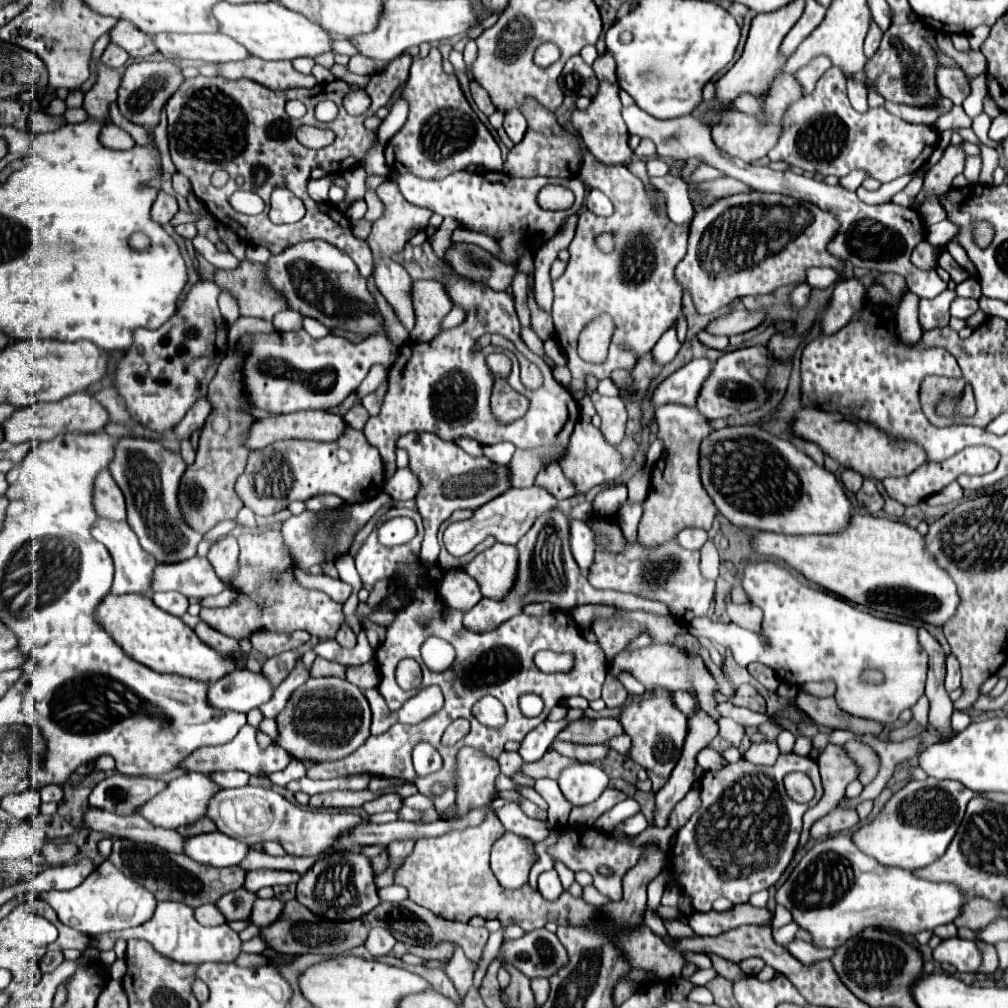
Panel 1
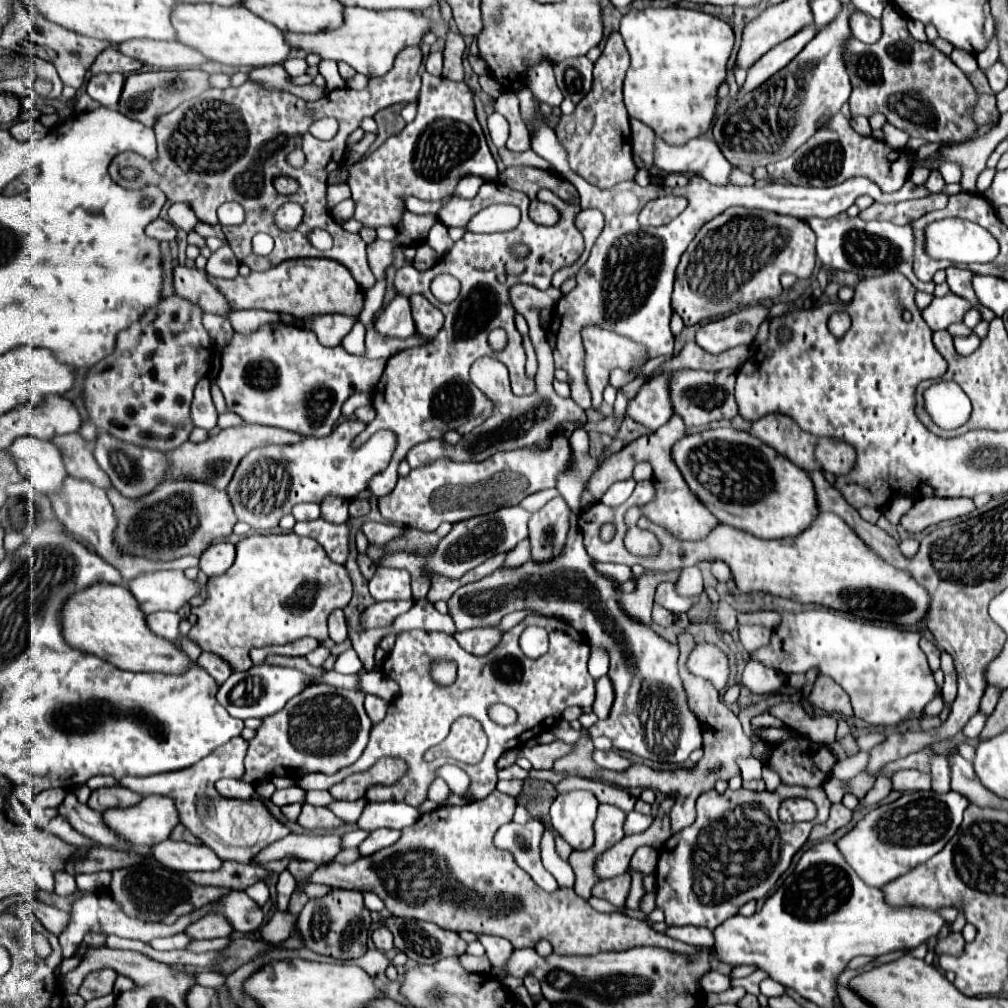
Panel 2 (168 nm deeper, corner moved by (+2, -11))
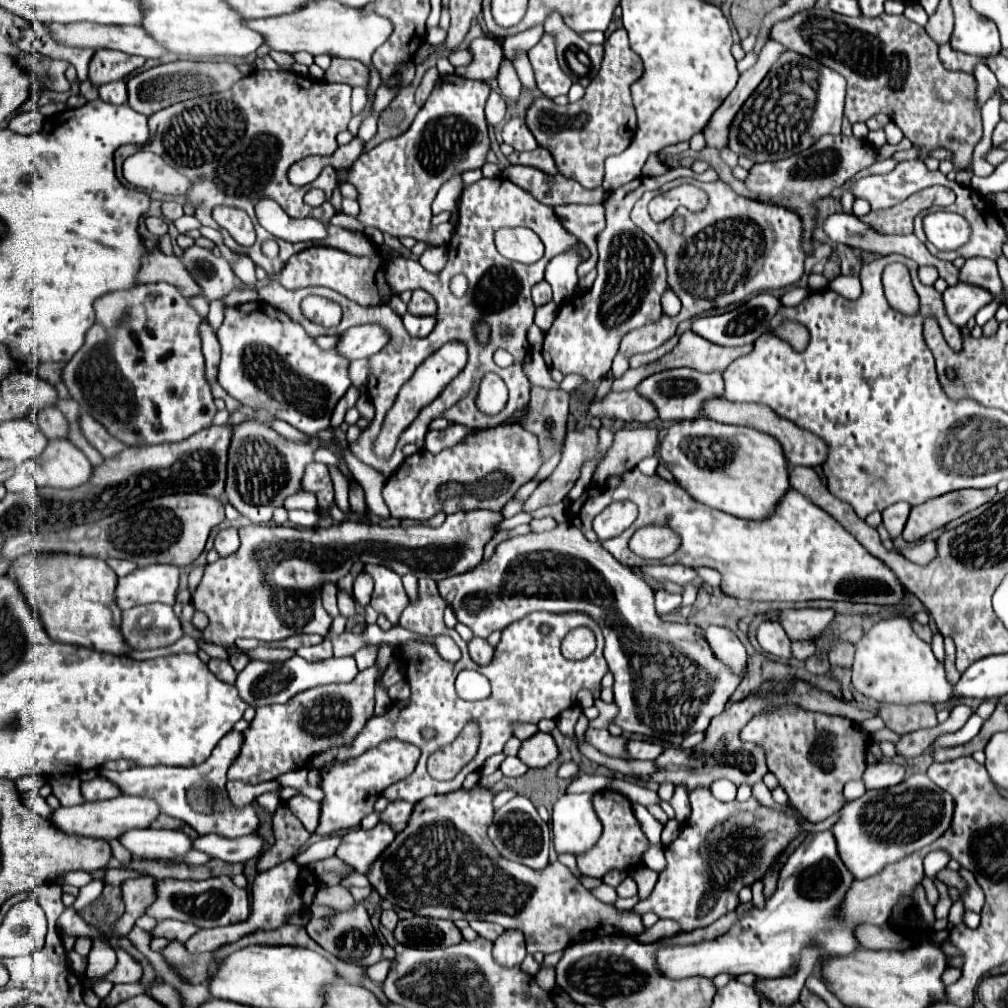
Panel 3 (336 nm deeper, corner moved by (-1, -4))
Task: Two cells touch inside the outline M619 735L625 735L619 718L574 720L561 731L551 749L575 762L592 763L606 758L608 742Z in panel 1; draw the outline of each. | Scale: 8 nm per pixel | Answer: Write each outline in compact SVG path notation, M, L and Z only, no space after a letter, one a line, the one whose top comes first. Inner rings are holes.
M598 718L591 721L574 720L558 735L557 740L585 745L608 746L610 739L625 735L619 718Z
M555 740L551 749L560 755L575 760L575 762L590 763L606 758L607 752L610 750L609 746L606 745L585 745L560 740Z

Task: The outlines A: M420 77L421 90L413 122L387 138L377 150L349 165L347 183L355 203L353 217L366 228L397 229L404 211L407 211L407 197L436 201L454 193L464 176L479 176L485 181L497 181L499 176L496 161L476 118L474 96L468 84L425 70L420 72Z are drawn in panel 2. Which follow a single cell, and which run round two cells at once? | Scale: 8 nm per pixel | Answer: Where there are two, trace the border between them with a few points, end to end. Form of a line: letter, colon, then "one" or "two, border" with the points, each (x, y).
A: one

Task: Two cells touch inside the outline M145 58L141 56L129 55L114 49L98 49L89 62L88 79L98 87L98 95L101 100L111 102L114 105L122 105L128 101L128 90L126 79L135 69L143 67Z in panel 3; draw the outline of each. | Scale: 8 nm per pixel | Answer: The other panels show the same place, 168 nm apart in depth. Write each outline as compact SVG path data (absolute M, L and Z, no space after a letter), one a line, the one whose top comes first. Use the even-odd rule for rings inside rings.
M98 49L89 62L88 79L99 88L111 81L128 79L128 75L143 67L145 62L144 57L129 55L123 51Z
M119 79L105 83L97 89L101 100L111 102L114 105L122 105L128 101L126 79Z

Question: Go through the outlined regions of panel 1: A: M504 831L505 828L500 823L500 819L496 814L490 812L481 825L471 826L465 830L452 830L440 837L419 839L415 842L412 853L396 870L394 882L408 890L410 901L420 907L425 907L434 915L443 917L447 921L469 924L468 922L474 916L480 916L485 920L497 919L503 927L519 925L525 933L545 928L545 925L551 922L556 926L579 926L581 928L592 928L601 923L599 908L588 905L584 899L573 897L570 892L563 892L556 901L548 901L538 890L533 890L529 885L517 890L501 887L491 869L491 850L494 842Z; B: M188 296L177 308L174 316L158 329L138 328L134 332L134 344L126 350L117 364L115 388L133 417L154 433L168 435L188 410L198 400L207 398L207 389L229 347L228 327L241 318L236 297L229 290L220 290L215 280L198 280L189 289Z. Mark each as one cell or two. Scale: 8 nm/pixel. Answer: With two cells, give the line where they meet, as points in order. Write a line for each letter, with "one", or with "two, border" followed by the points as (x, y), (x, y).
A: one
B: two, border (221, 290), (217, 303), (219, 313), (228, 326)

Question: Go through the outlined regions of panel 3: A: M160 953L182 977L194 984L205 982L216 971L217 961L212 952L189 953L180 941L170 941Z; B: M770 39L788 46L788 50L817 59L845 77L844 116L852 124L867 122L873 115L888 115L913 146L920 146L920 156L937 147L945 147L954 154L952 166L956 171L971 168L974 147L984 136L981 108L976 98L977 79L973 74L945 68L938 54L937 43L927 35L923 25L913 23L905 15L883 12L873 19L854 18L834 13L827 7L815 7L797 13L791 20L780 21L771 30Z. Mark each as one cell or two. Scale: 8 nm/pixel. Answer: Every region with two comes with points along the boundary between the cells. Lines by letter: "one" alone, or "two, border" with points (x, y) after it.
A: one
B: one

